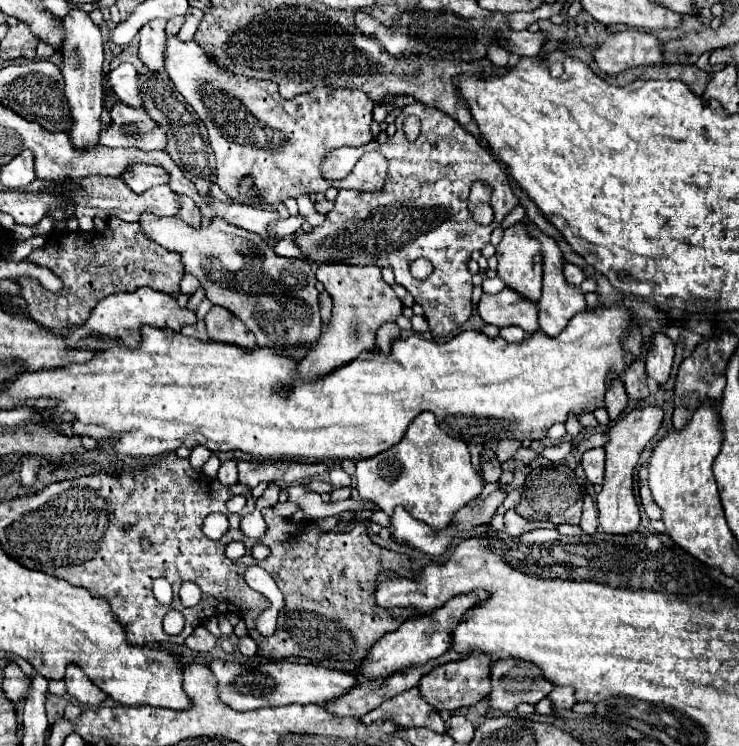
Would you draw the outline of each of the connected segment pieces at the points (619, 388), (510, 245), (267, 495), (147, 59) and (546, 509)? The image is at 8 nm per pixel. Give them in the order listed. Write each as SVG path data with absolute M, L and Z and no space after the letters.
M614 377L614 381L610 381L606 389L606 409L610 419L616 419L622 413L622 409L626 407L626 401L628 401L628 395L626 395L624 383L620 377Z
M514 223L504 231L504 239L496 247L496 259L498 259L498 277L514 291L522 293L524 297L530 297L532 301L538 301L542 287L542 251L540 241L528 233L526 223Z
M276 485L268 487L268 489L262 493L262 497L256 501L256 507L258 507L258 509L266 509L266 507L276 505L276 503L278 503L278 493L280 493L280 489L278 489Z
M148 21L140 31L140 59L150 71L162 71L164 69L164 43L166 43L166 33L164 33L166 21Z
M550 465L550 467L538 467L528 473L522 489L522 501L516 505L516 513L522 515L528 521L550 521L554 525L580 523L582 515L582 501L584 493L582 487L576 481L576 475L566 465Z

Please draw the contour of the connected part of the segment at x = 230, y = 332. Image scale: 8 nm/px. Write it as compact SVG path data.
M212 307L204 321L206 321L206 331L208 331L210 341L236 343L246 349L256 347L254 333L250 333L246 325L242 325L242 321L238 321L238 317L234 317L228 309Z

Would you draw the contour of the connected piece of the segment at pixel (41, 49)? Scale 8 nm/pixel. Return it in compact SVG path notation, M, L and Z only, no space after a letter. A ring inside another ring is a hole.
M40 41L40 45L38 45L36 53L38 53L38 57L36 57L36 59L44 59L44 60L52 60L52 58L56 57L58 54L58 59L54 59L54 62L60 63L61 61L60 59L61 52L59 50L54 49L52 45L44 43L44 41Z

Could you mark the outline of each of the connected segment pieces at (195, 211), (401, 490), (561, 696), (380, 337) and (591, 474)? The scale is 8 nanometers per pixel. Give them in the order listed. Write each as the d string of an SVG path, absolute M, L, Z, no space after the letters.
M180 195L180 203L182 203L182 207L180 207L178 217L182 221L186 221L188 225L198 225L202 221L202 215L200 215L200 209L194 205L194 201L190 201L190 197Z
M422 411L404 433L402 441L384 453L356 463L356 485L362 499L370 499L390 513L394 505L402 505L414 519L428 523L432 529L446 529L454 513L476 499L482 481L470 465L466 443L446 435L434 419L434 413Z
M554 687L554 691L548 695L548 699L552 701L552 709L570 709L576 701L574 701L574 689L572 687Z
M382 323L382 327L378 329L376 333L376 345L382 353L388 353L390 351L390 343L392 339L400 337L400 329L396 323Z
M602 447L588 449L582 455L582 467L584 467L586 479L592 485L602 485L602 477L604 477L604 449Z

